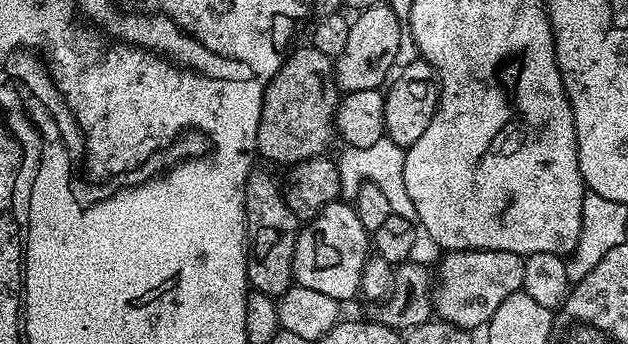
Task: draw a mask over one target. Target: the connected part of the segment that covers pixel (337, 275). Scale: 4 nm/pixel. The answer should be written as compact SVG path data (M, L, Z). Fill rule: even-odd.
M344 201L328 203L321 208L316 218L306 222L299 230L295 245L295 257L293 258L293 277L296 286L315 289L319 293L327 293L327 297L338 301L346 301L361 290L361 278L363 277L363 265L371 254L371 235L363 229L363 225L357 216L356 206L349 207Z

